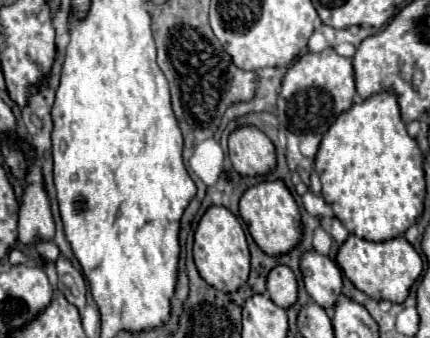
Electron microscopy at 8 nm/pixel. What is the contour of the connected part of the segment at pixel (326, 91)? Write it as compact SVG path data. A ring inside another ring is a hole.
M317 17L314 22L314 32L309 39L317 41L317 53L304 53L284 75L282 91L278 99L278 121L292 133L324 135L332 127L334 119L342 111L348 111L352 107L352 99L356 93L352 60L356 49L368 35L377 33L380 29L370 25L353 25L348 29L334 29L322 23L322 19ZM325 35L333 35L333 45L327 45ZM350 35L354 37L352 41L350 41Z

